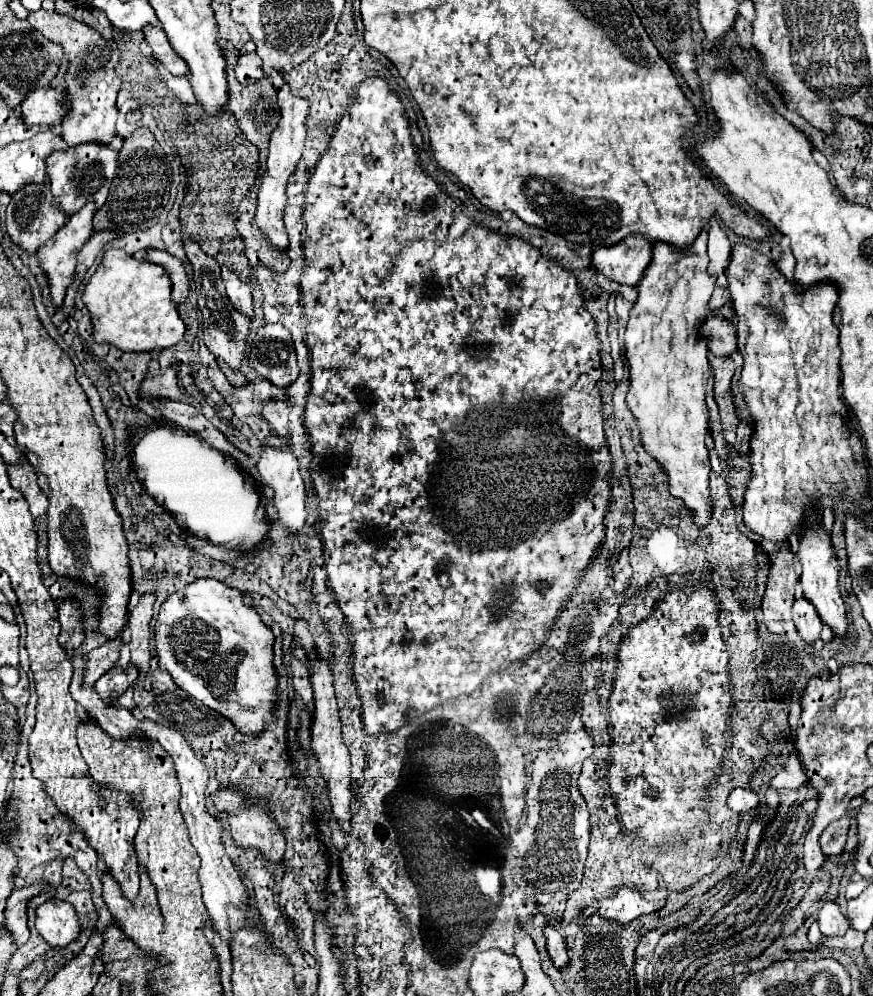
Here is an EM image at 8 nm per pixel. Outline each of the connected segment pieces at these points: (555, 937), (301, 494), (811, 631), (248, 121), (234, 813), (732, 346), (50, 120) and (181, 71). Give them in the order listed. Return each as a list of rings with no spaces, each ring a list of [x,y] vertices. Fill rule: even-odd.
[[[547,926],[547,928],[545,928],[545,938],[547,938],[547,952],[549,952],[549,956],[551,956],[553,966],[555,966],[557,970],[565,968],[567,962],[569,962],[569,958],[567,958],[567,948],[565,948],[563,936],[561,936],[555,928]]]
[[[265,446],[261,450],[261,460],[257,464],[257,470],[263,478],[263,482],[267,486],[273,488],[275,496],[273,496],[273,506],[277,508],[277,514],[279,514],[279,522],[283,524],[283,528],[291,534],[291,536],[297,536],[299,530],[303,528],[305,524],[305,518],[307,518],[307,512],[305,512],[305,486],[303,486],[303,480],[301,480],[301,474],[299,474],[299,462],[295,458],[293,452],[285,452],[285,450],[279,450],[279,448],[271,448],[271,446]]]
[[[795,598],[793,600],[793,622],[805,642],[815,642],[821,636],[821,620],[817,618],[817,610],[813,610],[813,604],[807,598]]]
[[[261,78],[251,86],[229,86],[229,110],[237,118],[245,138],[257,144],[263,168],[269,134],[279,122],[277,90],[267,82],[267,78]]]
[[[231,788],[227,790],[219,790],[217,796],[215,796],[215,804],[219,810],[227,812],[229,814],[229,826],[231,826],[231,836],[233,836],[233,842],[239,846],[239,848],[245,848],[245,850],[259,850],[263,854],[265,860],[271,860],[271,862],[279,862],[285,854],[285,838],[283,834],[279,832],[275,820],[271,818],[269,810],[267,808],[259,808],[259,806],[243,806],[243,796],[233,792]]]
[[[709,316],[701,326],[701,334],[711,336],[709,346],[715,356],[731,356],[737,352],[737,330],[729,320],[721,316]]]
[[[39,88],[21,102],[21,118],[29,126],[51,126],[59,124],[65,116],[63,92],[55,88]]]
[[[147,26],[145,28],[145,40],[153,48],[153,56],[173,74],[173,76],[187,76],[189,66],[187,62],[169,46],[169,38],[161,28]]]

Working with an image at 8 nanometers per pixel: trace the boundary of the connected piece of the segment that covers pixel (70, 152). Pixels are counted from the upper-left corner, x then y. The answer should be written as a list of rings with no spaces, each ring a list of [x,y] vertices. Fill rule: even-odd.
[[[81,144],[81,146],[73,146],[67,150],[49,154],[47,174],[49,174],[55,202],[61,204],[63,212],[73,214],[81,210],[87,202],[95,202],[97,208],[105,204],[109,186],[117,170],[117,154],[119,150],[115,150],[113,146],[97,146],[97,144]]]

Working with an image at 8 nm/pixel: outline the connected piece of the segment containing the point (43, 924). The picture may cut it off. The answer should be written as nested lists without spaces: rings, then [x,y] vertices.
[[[51,898],[35,910],[35,928],[47,944],[63,948],[79,936],[75,908],[59,898]]]

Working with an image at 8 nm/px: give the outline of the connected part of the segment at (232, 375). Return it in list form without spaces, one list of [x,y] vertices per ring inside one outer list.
[[[219,362],[219,368],[225,372],[227,380],[233,384],[233,386],[243,386],[247,382],[247,378],[241,374],[241,370],[233,370],[233,368],[225,368],[227,364],[225,362]]]

